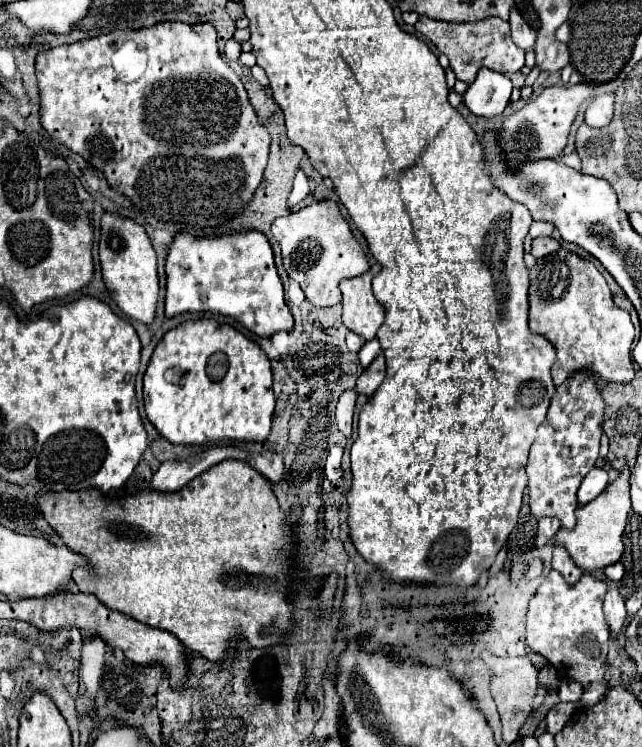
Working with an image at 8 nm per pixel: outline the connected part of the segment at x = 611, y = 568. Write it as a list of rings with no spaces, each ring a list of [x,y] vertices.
[[[618,561],[618,563],[612,563],[612,565],[608,565],[608,567],[604,569],[604,575],[606,575],[606,579],[618,583],[618,581],[624,577],[624,565],[622,565],[620,561]]]

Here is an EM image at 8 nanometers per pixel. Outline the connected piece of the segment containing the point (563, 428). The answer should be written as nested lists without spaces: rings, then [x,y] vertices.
[[[574,373],[568,381],[556,387],[548,407],[548,415],[544,423],[538,425],[538,435],[530,447],[526,465],[528,497],[534,517],[556,517],[566,529],[572,529],[576,525],[576,493],[584,475],[594,467],[598,459],[602,421],[604,399],[592,373]]]

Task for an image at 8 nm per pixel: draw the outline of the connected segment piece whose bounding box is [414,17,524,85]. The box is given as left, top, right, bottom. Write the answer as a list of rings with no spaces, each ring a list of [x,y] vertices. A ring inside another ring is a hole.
[[[420,17],[414,25],[418,33],[422,33],[428,41],[436,45],[436,49],[450,59],[450,67],[456,73],[456,79],[464,83],[472,83],[478,69],[488,67],[498,73],[514,73],[524,67],[524,51],[514,45],[508,29],[508,21],[502,21],[498,17],[488,17],[484,21],[476,23],[444,23],[428,17]]]

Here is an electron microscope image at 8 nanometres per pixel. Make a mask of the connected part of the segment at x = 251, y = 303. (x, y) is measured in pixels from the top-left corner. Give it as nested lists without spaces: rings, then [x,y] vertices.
[[[246,229],[224,237],[192,237],[178,233],[168,247],[166,277],[168,317],[186,311],[218,311],[260,337],[270,337],[276,331],[290,331],[294,327],[270,241],[258,229]]]

